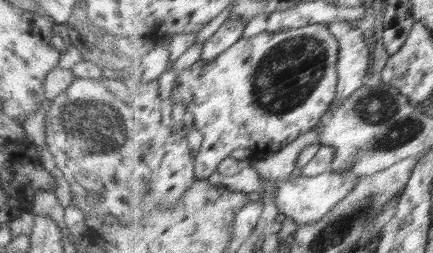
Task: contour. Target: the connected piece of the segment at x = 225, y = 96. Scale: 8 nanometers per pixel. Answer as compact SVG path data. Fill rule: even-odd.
M317 23L312 25L307 25L302 28L288 30L285 32L276 32L276 33L260 33L256 37L246 37L242 38L236 45L233 45L228 51L224 51L218 59L210 61L210 63L204 63L204 59L201 59L192 67L176 73L173 77L170 78L171 88L169 91L169 103L186 103L187 110L193 113L195 119L195 125L202 132L204 140L201 146L201 150L197 157L195 158L196 166L196 176L199 180L208 180L209 177L212 177L216 171L218 172L218 167L222 161L226 161L228 158L232 158L232 153L236 149L256 149L256 148L265 148L266 150L271 149L272 145L276 147L276 151L271 153L279 152L281 149L284 149L286 146L289 146L291 143L294 143L299 137L302 137L305 133L311 132L312 129L316 128L323 117L328 113L335 100L338 97L338 43L334 43L332 51L330 51L330 61L328 61L328 49L322 45L324 41L336 41L336 37L330 33L330 24Z

